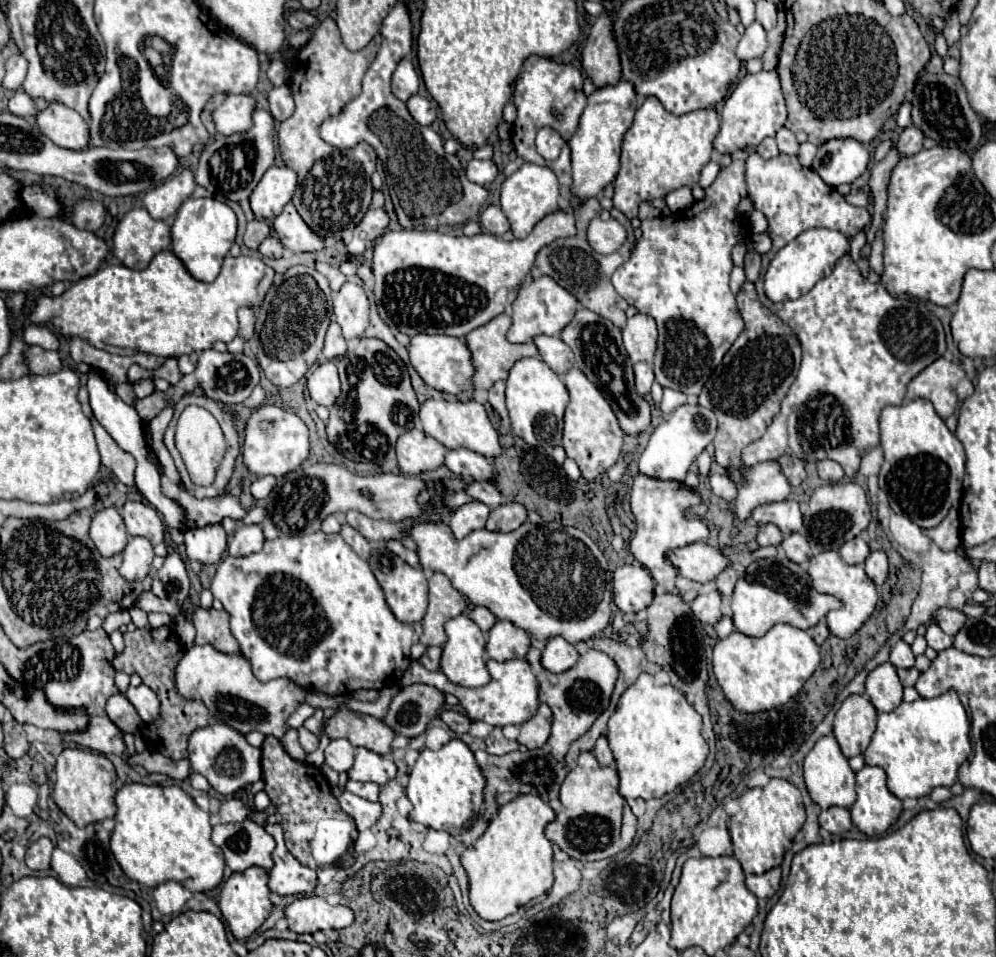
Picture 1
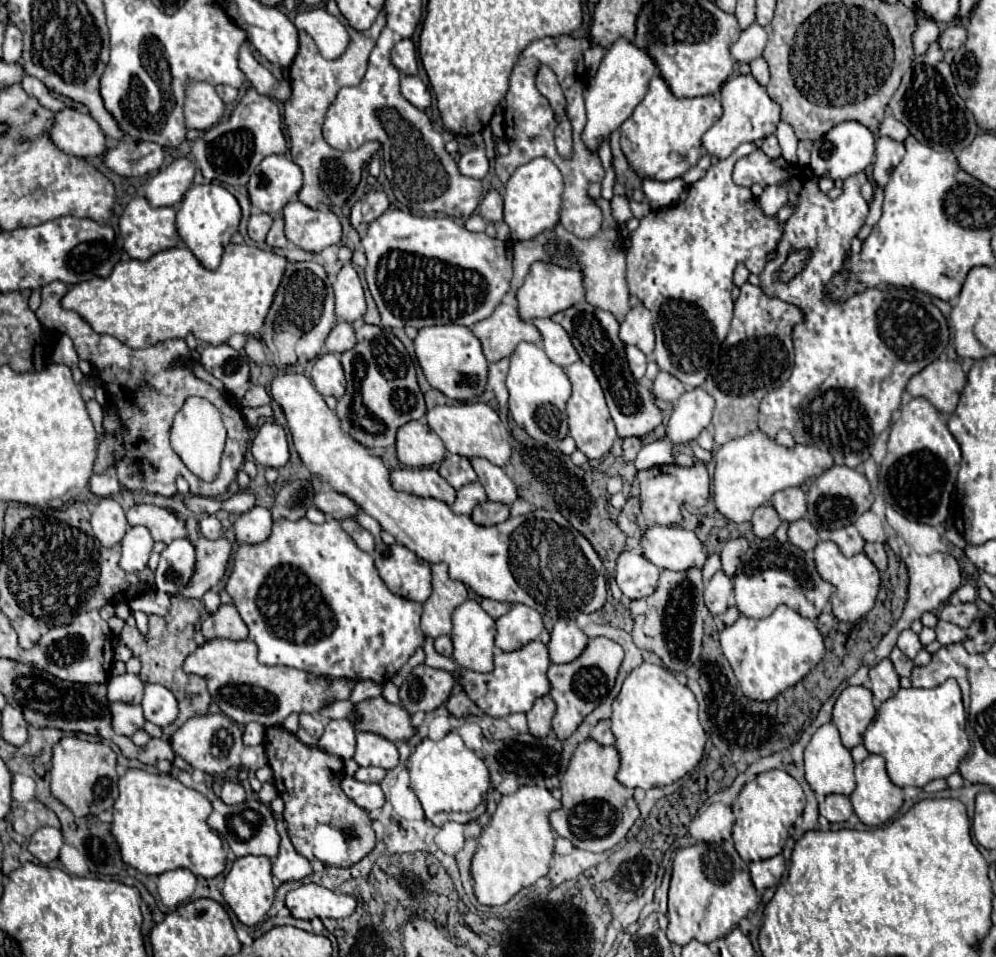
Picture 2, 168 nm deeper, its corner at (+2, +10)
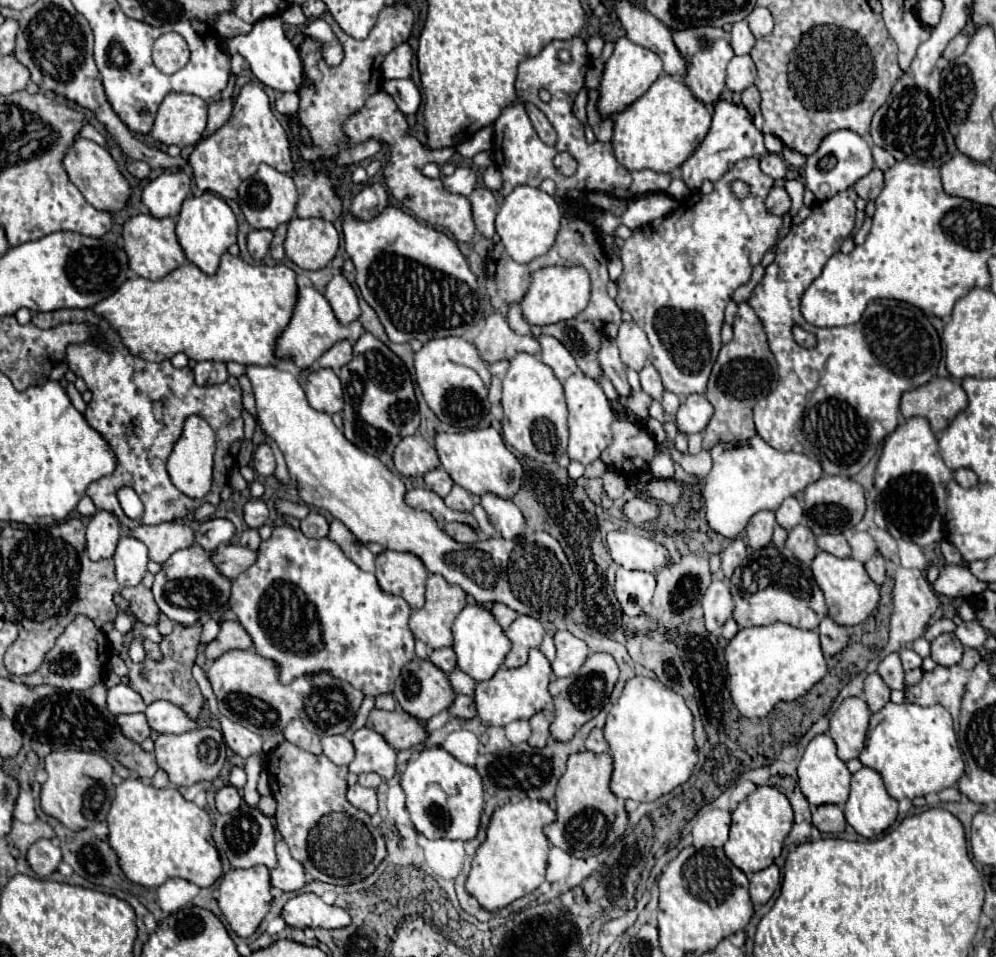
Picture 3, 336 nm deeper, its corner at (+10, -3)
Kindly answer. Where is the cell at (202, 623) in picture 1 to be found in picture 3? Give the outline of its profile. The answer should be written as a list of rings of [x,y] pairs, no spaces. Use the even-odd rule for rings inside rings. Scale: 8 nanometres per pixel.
[[[223,621],[217,639],[205,647],[205,655],[209,661],[215,661],[231,649],[251,649],[251,645],[253,641],[239,621]]]

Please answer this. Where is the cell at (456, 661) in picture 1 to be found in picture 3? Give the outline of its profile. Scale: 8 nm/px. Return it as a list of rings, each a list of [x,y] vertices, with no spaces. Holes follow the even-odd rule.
[[[467,605],[453,623],[453,651],[457,653],[457,667],[471,675],[475,681],[485,681],[495,675],[503,665],[507,653],[511,651],[511,641],[507,639],[503,627],[493,617],[491,609],[483,605]]]

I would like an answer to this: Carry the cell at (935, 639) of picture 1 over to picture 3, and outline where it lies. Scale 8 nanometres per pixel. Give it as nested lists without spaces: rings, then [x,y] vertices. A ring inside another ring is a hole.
[[[943,633],[931,643],[931,659],[943,667],[957,665],[963,657],[963,645],[955,633]]]

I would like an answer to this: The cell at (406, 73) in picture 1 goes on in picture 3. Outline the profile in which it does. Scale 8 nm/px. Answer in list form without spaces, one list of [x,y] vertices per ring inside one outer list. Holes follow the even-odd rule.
[[[409,43],[397,45],[383,61],[383,77],[385,79],[405,79],[411,75],[411,59],[413,51]]]

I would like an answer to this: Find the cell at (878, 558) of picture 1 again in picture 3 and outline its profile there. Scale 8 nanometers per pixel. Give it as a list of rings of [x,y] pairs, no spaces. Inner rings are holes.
[[[877,551],[867,563],[865,563],[865,567],[867,567],[867,573],[869,573],[869,577],[877,583],[877,585],[881,585],[883,581],[885,581],[885,557]]]

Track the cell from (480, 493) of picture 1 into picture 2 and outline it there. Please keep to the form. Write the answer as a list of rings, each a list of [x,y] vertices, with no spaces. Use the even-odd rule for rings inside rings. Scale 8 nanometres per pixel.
[[[449,454],[439,468],[439,474],[455,488],[459,490],[465,484],[477,482],[477,472],[473,470],[471,462],[465,456],[457,456],[457,454]]]

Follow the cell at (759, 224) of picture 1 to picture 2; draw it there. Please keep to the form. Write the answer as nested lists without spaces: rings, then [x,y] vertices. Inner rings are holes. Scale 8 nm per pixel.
[[[767,186],[759,196],[759,208],[765,216],[775,216],[785,202],[787,202],[787,192],[783,190],[783,186]]]

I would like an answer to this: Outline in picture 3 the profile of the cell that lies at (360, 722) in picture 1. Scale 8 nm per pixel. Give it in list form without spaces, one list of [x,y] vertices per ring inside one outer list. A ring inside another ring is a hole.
[[[397,707],[395,711],[373,709],[369,713],[367,727],[375,727],[375,731],[379,731],[397,751],[419,745],[429,735],[425,723],[421,723],[417,717],[409,715],[401,707]]]

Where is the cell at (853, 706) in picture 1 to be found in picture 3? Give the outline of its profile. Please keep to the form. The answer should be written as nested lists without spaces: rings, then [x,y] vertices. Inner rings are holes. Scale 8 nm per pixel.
[[[859,697],[843,699],[843,703],[831,715],[829,735],[837,745],[837,755],[843,761],[859,757],[865,747],[867,727],[869,727],[871,711],[867,703]]]

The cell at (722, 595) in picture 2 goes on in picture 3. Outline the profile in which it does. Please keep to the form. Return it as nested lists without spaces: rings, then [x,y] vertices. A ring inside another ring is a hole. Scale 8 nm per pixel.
[[[713,581],[711,587],[703,595],[703,611],[705,611],[705,625],[711,633],[719,635],[723,623],[733,613],[733,597],[729,587],[723,581]]]

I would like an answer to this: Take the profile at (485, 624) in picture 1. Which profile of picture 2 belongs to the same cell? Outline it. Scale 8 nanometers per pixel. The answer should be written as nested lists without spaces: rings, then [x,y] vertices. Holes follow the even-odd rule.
[[[481,600],[481,608],[491,616],[491,618],[499,618],[499,616],[503,616],[503,614],[507,614],[507,610],[511,608],[509,604],[505,604],[505,602],[495,602],[495,600]]]

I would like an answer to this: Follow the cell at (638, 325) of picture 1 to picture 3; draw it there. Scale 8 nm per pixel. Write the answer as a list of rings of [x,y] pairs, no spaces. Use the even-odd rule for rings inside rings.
[[[633,321],[621,323],[619,333],[615,337],[615,343],[619,347],[621,361],[631,369],[641,371],[651,355],[651,345],[647,341],[645,331],[639,325],[635,325]]]

